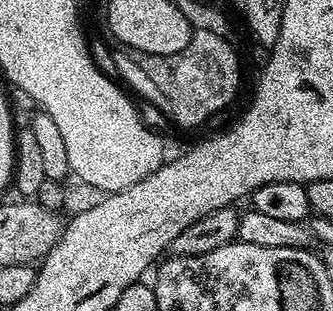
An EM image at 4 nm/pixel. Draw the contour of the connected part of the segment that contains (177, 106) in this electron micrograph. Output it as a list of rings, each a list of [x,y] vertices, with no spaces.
[[[194,31],[187,46],[170,55],[114,46],[113,63],[125,78],[124,86],[134,96],[142,95],[151,106],[158,107],[171,122],[181,127],[197,127],[204,119],[219,114],[241,87],[241,63],[233,46],[230,40],[219,37],[219,33]]]

